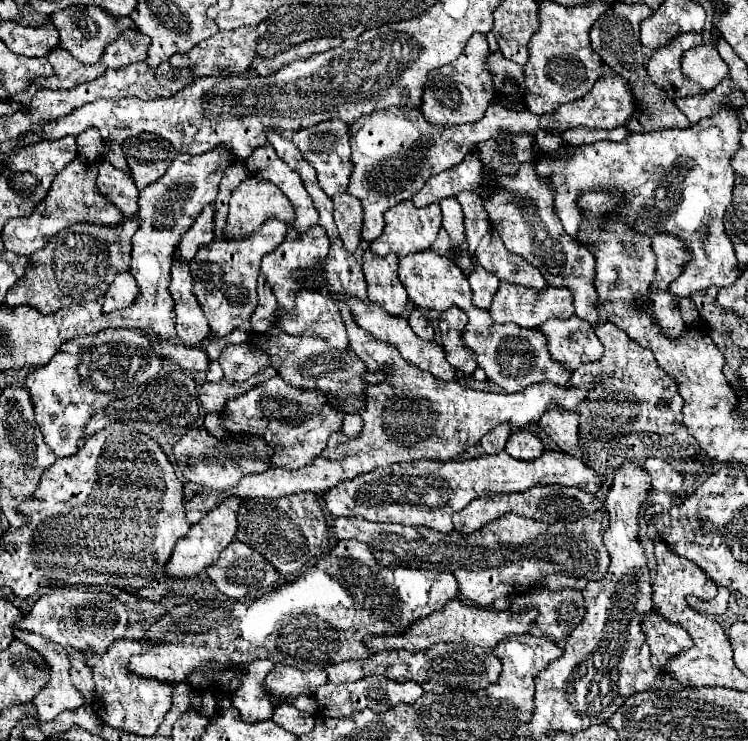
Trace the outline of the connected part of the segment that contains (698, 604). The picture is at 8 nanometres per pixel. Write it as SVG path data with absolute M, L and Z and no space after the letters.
M718 587L718 595L710 601L702 601L694 595L686 597L688 605L700 613L708 613L708 615L722 615L726 611L726 605L728 605L728 597L730 597L730 591L726 587Z

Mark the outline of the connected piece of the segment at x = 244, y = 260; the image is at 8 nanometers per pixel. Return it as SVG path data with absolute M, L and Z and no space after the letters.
M270 219L258 229L258 233L254 233L254 237L250 235L242 241L214 239L210 245L198 249L194 261L190 261L194 295L198 297L198 303L214 335L224 337L250 319L250 315L258 305L256 281L260 275L260 261L264 255L272 253L282 241L284 241L284 223Z

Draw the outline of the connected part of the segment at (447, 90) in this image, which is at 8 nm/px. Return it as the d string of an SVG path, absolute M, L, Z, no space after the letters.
M474 33L464 53L454 63L444 65L442 69L434 69L434 73L430 73L430 77L426 79L426 89L424 89L422 105L420 105L420 111L430 123L448 127L448 125L458 125L458 123L474 123L482 119L488 103L496 95L492 77L484 69L484 59L488 53L490 51L488 51L486 35Z

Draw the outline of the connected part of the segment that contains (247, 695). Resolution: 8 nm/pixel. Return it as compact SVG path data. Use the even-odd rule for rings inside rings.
M265 659L255 660L244 668L242 685L236 691L232 691L232 695L230 695L244 721L252 723L252 721L266 721L272 717L274 705L266 697L262 684L266 673L271 671L273 666L275 663Z

